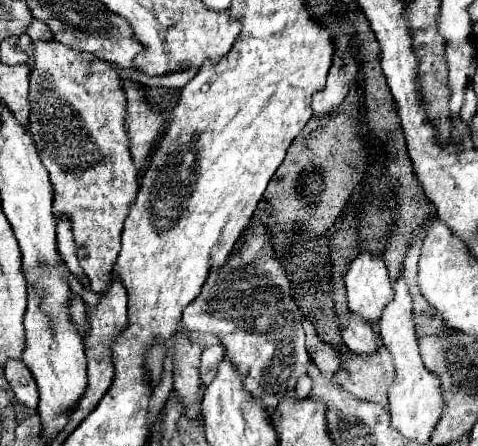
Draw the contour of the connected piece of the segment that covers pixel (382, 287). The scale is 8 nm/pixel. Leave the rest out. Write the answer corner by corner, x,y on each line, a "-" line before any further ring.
359,253
345,275
347,301
351,313
357,313
369,323
377,323
385,305
393,297
393,287
381,257

